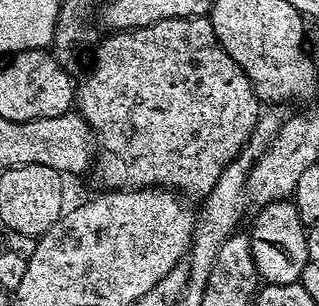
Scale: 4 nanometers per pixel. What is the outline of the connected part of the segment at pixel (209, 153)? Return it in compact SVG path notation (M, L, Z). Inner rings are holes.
M207 16L162 20L144 28L115 30L107 35L96 43L95 61L87 77L78 81L75 93L77 111L91 127L97 149L93 173L98 187L103 190L157 187L178 190L187 198L206 198L213 186L217 186L221 170L247 145L260 118L261 101L249 78L225 54Z

